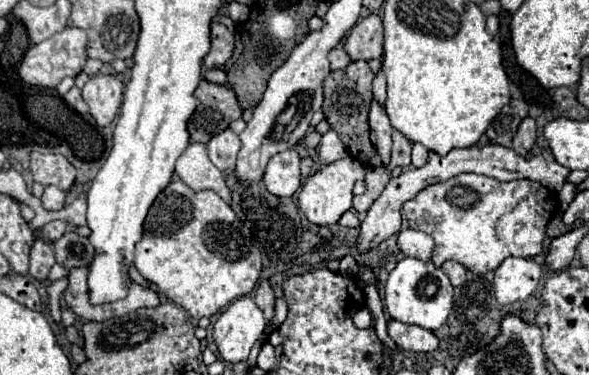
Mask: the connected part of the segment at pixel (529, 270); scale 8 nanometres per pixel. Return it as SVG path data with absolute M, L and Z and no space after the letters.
M507 257L495 269L493 279L495 299L501 305L523 301L537 289L539 279L541 279L541 265L537 265L533 259Z

